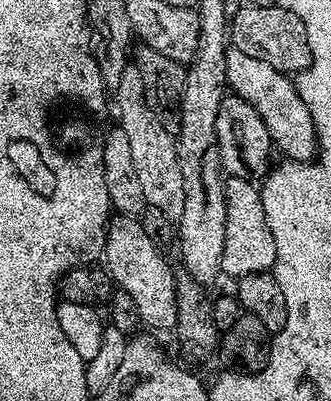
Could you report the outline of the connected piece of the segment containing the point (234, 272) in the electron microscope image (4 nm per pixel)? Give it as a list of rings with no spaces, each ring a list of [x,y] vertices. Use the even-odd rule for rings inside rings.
[[[227,177],[226,223],[224,224],[224,252],[222,253],[223,275],[237,280],[249,274],[264,274],[274,269],[276,240],[272,240],[272,228],[264,216],[262,191],[249,178]]]

